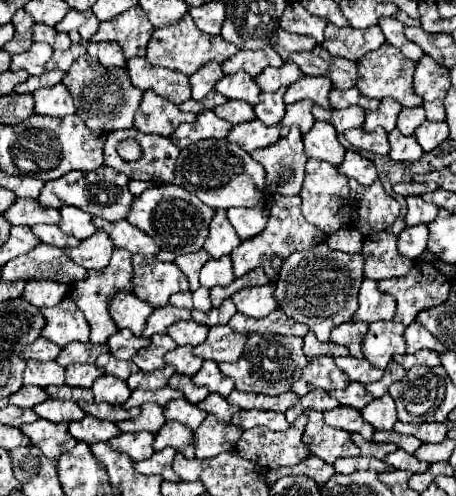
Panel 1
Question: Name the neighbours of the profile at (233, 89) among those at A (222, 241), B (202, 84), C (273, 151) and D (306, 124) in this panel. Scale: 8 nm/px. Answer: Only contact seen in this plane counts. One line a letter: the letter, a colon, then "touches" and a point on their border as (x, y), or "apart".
A: apart
B: touches (217, 81)
C: apart
D: apart

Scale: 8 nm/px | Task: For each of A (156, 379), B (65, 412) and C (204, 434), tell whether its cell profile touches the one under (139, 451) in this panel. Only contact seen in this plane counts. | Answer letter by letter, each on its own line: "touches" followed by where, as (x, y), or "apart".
A: apart
B: apart
C: apart

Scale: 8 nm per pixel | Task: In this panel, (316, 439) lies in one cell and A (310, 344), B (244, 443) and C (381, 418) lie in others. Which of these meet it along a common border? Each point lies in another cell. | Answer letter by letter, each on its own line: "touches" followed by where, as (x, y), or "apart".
A: apart
B: touches (303, 433)
C: apart

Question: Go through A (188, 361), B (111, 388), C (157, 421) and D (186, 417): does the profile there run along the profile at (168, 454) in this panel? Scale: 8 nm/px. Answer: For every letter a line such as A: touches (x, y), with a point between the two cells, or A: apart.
A: apart
B: apart
C: apart
D: apart

